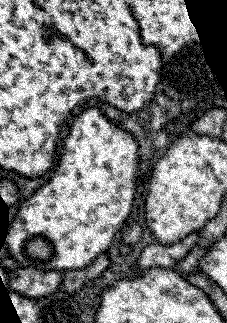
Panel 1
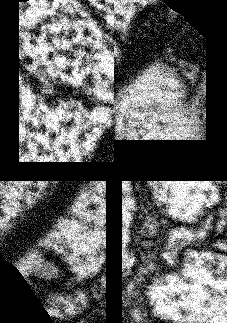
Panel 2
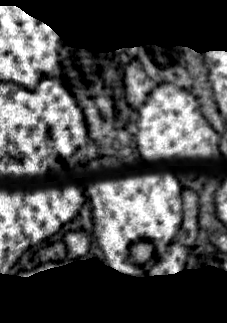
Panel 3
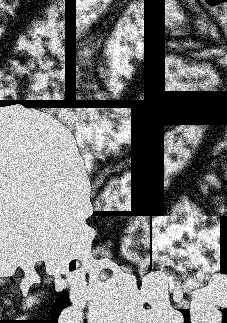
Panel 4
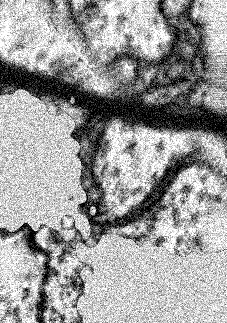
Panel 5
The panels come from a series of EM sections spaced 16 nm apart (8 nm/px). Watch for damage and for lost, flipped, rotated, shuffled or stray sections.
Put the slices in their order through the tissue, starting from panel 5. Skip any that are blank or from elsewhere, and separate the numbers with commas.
5, 4, 2, 3, 1

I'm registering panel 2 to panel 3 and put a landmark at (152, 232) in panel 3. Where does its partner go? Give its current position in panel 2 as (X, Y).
(69, 262)

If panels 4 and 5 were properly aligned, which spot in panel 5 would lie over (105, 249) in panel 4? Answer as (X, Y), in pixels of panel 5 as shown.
(22, 237)

